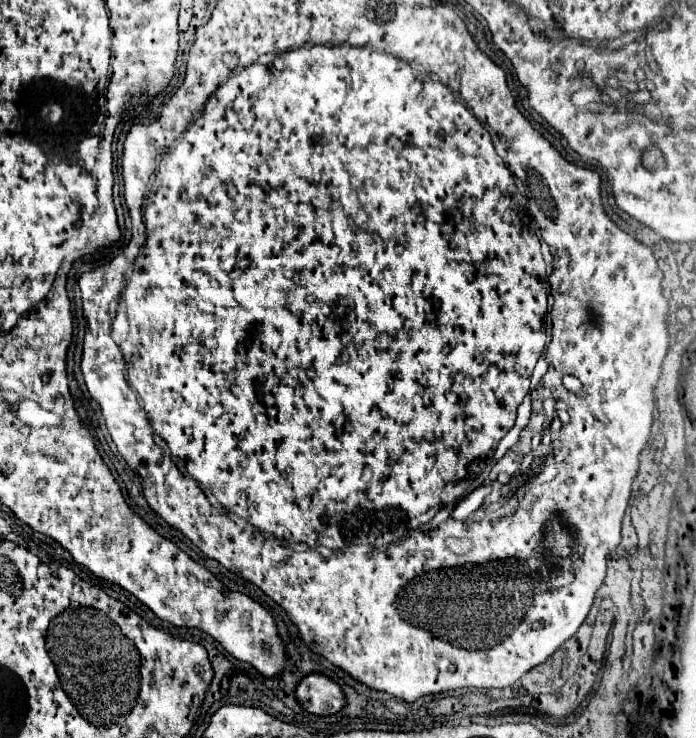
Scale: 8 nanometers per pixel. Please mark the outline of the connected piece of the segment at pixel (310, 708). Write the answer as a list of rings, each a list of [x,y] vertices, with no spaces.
[[[307,674],[299,682],[295,694],[299,704],[311,714],[329,716],[345,706],[345,694],[341,686],[325,674]]]

